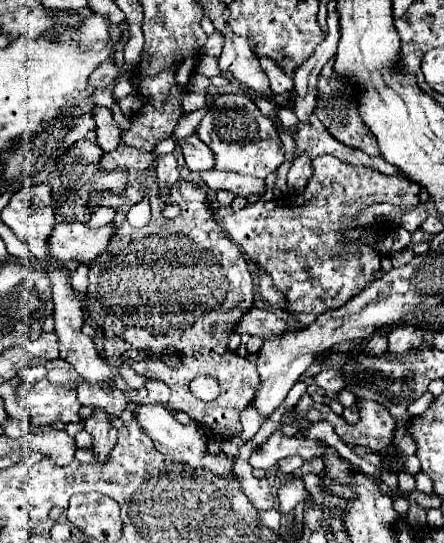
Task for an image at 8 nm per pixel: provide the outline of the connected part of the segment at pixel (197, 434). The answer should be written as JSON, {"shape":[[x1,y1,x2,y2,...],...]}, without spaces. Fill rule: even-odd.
{"shape":[[141,404,135,410,135,418,141,424,141,428,153,438,157,450,161,454,165,454,167,458,171,458,177,464,187,464,191,468,205,468,213,474,217,474,219,478,223,478,225,482,241,482,235,474,233,474,233,458,227,454,209,454,207,452,207,434,201,426,193,426,187,424,183,426,167,408,159,406,159,404]]}

